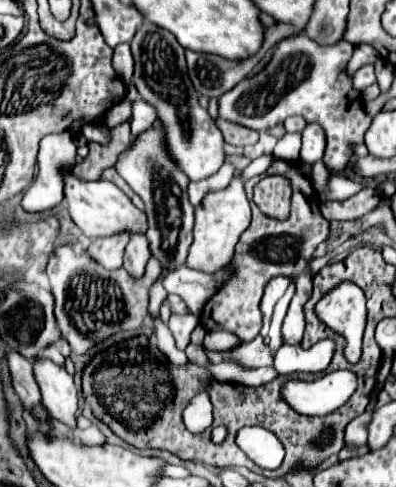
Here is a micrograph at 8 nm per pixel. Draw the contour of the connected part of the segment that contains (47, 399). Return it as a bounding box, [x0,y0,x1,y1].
[32,357,78,427]

